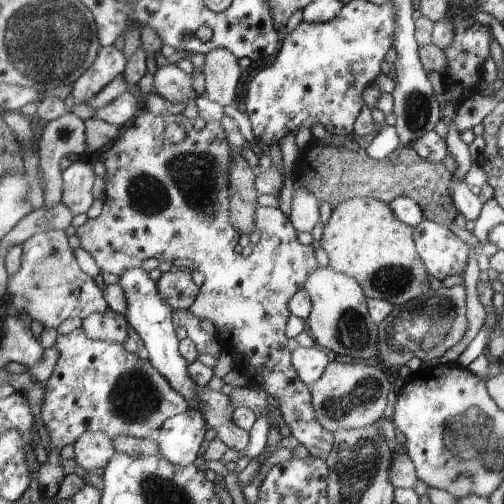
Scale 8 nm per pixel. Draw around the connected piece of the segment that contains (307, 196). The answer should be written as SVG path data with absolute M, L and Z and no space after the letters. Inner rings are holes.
M304 188L293 193L289 221L297 232L312 232L314 226L321 222L319 206L317 198Z

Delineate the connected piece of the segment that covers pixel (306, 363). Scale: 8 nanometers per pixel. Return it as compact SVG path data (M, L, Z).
M300 345L291 352L291 361L298 378L307 386L312 386L322 376L329 363L324 350L320 351L314 346L306 348Z

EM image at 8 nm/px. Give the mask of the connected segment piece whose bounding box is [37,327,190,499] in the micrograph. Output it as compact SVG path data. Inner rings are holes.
M82 327L65 335L58 335L53 345L59 352L55 367L50 377L45 380L44 398L40 418L44 422L46 432L50 436L50 444L46 449L47 461L37 468L37 479L48 499L55 497L64 482L66 474L60 463L60 451L66 444L74 444L85 432L101 432L112 440L120 435L148 439L155 436L162 424L174 415L188 411L190 408L183 396L180 396L166 378L150 364L141 359L137 353L130 353L120 343L96 340L91 338Z

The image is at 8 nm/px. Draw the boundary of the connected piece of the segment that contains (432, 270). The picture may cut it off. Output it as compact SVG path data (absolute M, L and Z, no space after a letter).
M428 219L422 220L418 226L415 226L413 239L416 241L421 259L425 263L425 268L430 276L443 281L446 276L454 274L462 275L466 268L466 262L471 254L471 246L462 241L454 232L450 231L445 225L439 225L435 221Z

